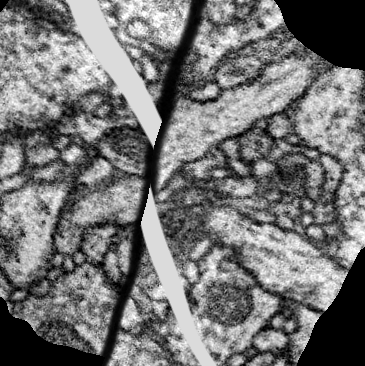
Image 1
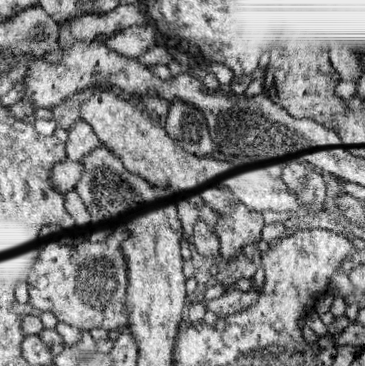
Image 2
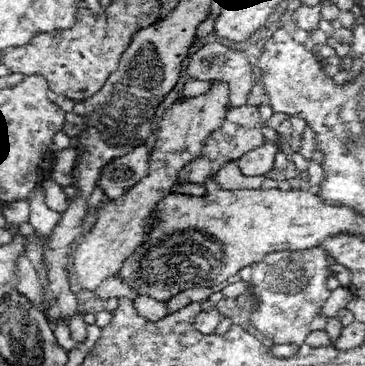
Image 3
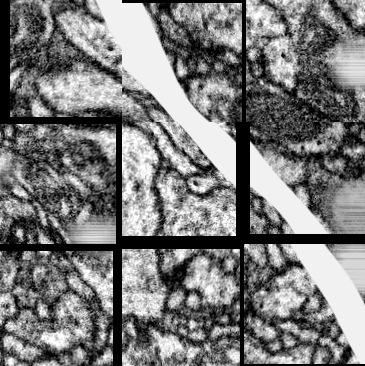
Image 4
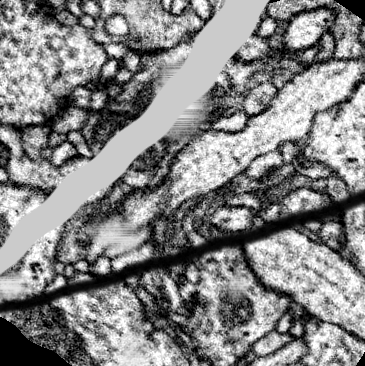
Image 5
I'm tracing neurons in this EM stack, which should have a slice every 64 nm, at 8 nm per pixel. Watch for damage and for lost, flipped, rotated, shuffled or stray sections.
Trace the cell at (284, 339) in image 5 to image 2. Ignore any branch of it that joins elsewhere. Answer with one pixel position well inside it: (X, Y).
(87, 345)

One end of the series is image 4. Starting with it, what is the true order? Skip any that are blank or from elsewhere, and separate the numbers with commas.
4, 3, 2, 1, 5

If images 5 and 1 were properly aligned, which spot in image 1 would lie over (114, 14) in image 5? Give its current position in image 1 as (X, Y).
(137, 17)

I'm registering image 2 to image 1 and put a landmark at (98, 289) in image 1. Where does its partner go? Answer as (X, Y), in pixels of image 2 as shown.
(49, 170)

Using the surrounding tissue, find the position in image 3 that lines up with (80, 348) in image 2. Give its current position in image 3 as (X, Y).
(345, 296)

